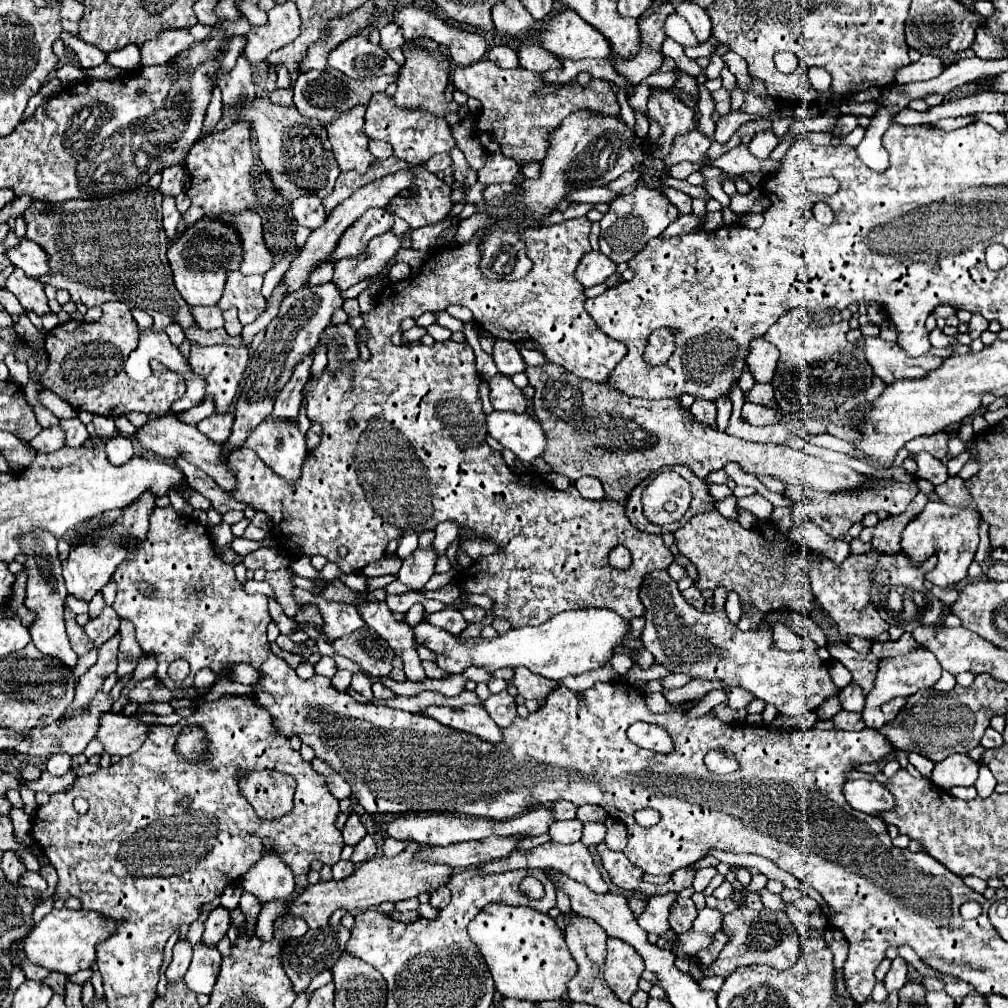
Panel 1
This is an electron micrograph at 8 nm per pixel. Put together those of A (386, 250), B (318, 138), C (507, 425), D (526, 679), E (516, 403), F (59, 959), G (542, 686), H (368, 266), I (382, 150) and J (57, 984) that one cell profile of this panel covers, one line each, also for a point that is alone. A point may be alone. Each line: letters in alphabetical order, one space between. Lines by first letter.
A H
B
C
D G
E
F
I
J

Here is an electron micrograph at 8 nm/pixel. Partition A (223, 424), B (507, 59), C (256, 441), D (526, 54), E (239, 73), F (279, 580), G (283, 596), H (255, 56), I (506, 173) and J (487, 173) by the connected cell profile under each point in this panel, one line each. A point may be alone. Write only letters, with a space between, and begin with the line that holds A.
A
B
C
D
E
F G
H
I J

